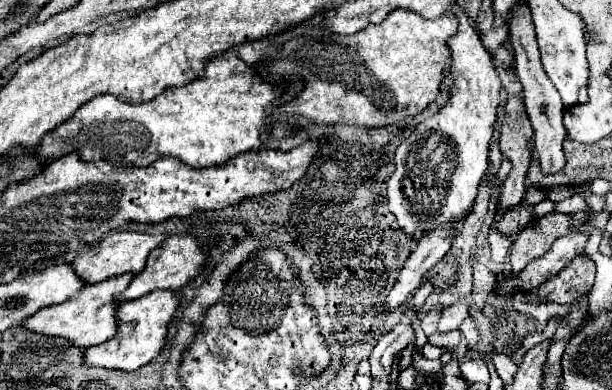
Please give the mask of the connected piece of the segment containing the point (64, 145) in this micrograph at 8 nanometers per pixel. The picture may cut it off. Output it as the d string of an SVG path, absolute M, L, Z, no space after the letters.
M229 50L229 58L215 56L213 60L209 60L201 78L191 80L187 86L167 88L149 102L119 102L111 94L101 94L85 102L69 120L59 124L53 132L47 132L33 154L39 160L55 160L77 152L83 162L97 162L99 158L123 158L123 162L131 166L149 166L157 158L173 156L193 168L217 166L241 152L261 146L259 134L265 128L267 108L277 96L281 96L281 90L275 90L273 86L257 78L253 70Z

